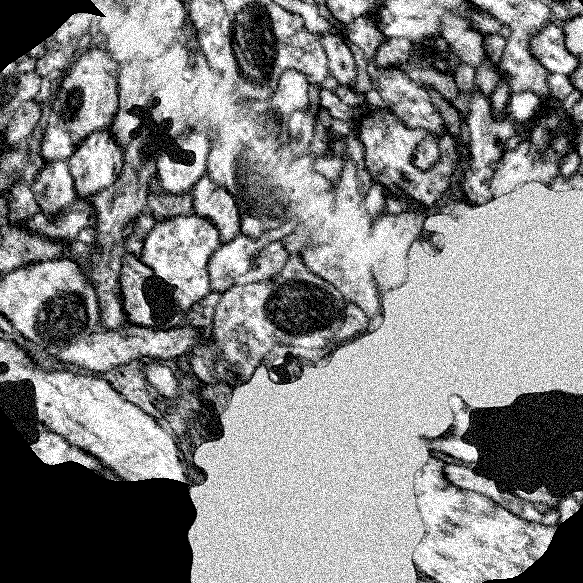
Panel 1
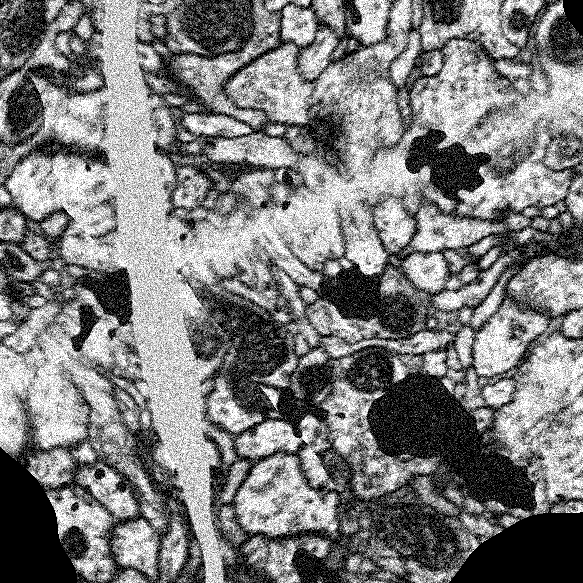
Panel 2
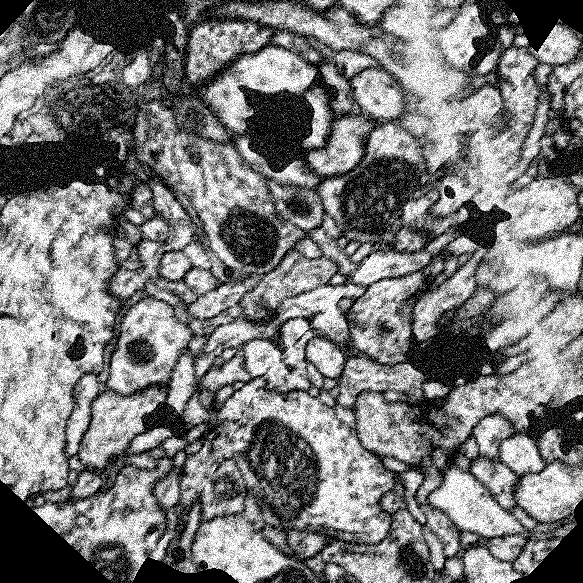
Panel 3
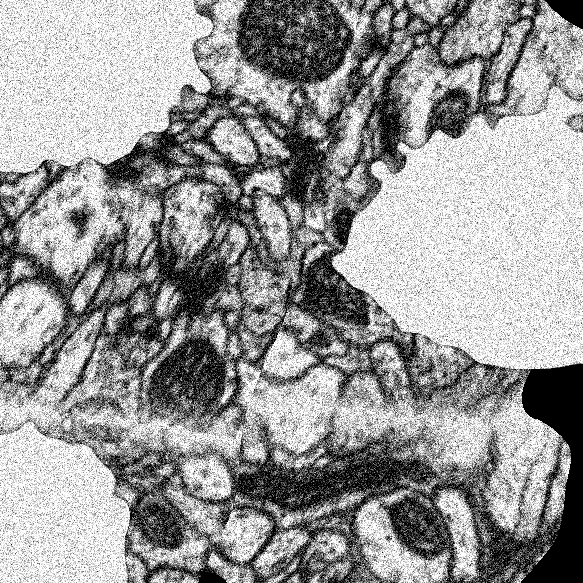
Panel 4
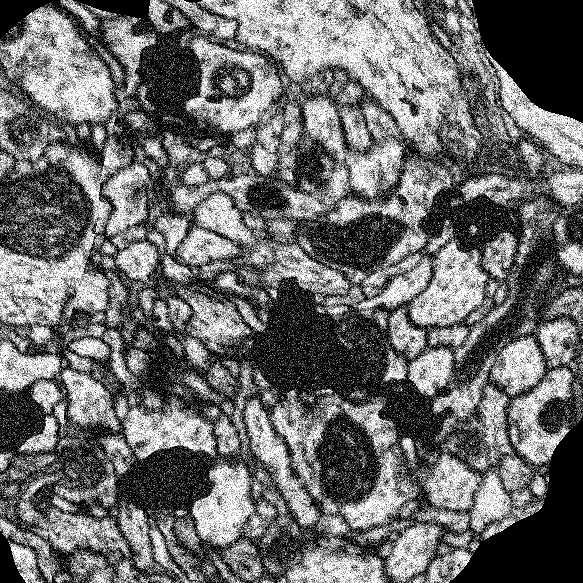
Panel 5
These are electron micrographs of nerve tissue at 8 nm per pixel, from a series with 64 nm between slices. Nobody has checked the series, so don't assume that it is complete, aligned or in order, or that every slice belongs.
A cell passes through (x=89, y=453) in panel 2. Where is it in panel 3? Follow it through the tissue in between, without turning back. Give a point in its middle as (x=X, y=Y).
(x=442, y=19)

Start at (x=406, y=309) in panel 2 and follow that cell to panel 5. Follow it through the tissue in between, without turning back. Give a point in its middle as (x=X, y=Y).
(x=303, y=274)

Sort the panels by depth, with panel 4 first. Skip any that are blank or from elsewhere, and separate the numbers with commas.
4, 5, 1, 3, 2

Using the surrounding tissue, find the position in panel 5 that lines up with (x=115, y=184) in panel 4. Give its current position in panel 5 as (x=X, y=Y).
(x=170, y=390)

